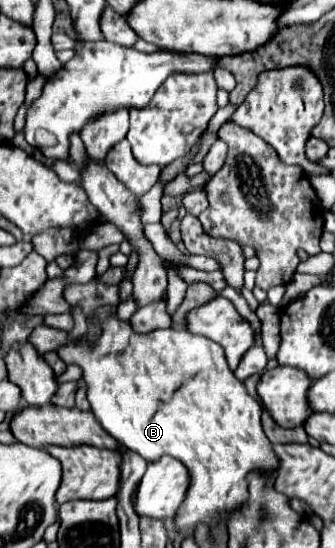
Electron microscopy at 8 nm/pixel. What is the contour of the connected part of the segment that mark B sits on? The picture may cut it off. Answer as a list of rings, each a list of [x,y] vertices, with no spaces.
[[[104,306],[104,308],[98,308],[94,312],[94,316],[98,316],[102,320],[102,336],[98,338],[96,346],[90,348],[86,344],[86,340],[82,342],[68,342],[64,348],[58,350],[58,356],[66,362],[66,364],[76,364],[84,370],[84,380],[88,384],[88,400],[92,404],[92,412],[94,416],[98,418],[98,422],[102,424],[102,428],[106,432],[110,432],[118,442],[122,442],[122,446],[130,448],[132,452],[140,454],[146,462],[152,462],[152,458],[160,458],[164,454],[172,456],[172,458],[178,458],[186,468],[188,468],[188,474],[190,474],[190,486],[188,486],[188,492],[186,492],[186,498],[182,500],[176,516],[174,516],[174,524],[176,524],[176,530],[178,532],[184,532],[184,530],[192,530],[196,528],[198,524],[206,524],[208,528],[218,528],[222,520],[228,520],[236,510],[242,510],[244,502],[248,500],[248,480],[246,476],[250,472],[258,472],[258,474],[276,474],[276,470],[280,468],[280,462],[278,462],[278,456],[274,452],[274,446],[272,442],[266,438],[266,434],[262,432],[262,426],[260,426],[260,414],[262,414],[262,406],[256,398],[252,398],[248,392],[246,392],[246,386],[234,376],[234,372],[226,366],[226,358],[222,354],[222,348],[212,342],[210,338],[206,336],[194,336],[186,330],[176,330],[176,328],[162,328],[162,330],[154,330],[150,334],[134,334],[130,330],[130,324],[124,324],[124,322],[118,322],[116,314],[110,314],[116,306]]]

